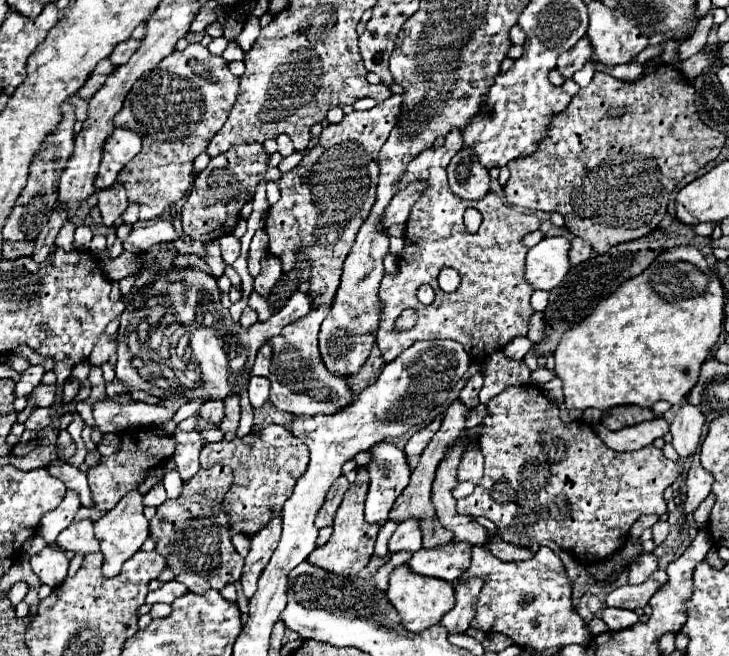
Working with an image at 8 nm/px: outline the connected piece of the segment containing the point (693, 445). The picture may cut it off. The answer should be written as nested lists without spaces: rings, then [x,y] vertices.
[[[689,402],[681,404],[681,408],[677,410],[677,414],[671,422],[673,446],[681,458],[695,454],[699,440],[701,440],[703,424],[705,424],[705,416],[697,406],[693,406]]]

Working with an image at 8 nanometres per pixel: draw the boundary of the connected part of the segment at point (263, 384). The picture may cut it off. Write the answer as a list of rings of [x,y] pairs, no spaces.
[[[251,378],[249,380],[249,400],[253,408],[259,408],[269,398],[269,380],[267,378]]]

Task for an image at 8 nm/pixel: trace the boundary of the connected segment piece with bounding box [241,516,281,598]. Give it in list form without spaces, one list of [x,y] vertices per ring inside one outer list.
[[[275,516],[261,532],[257,532],[251,538],[251,548],[249,554],[245,556],[245,568],[243,568],[243,576],[241,576],[241,584],[243,584],[243,592],[247,598],[251,598],[257,590],[257,580],[261,576],[261,572],[265,570],[273,550],[277,548],[281,536],[281,518]]]

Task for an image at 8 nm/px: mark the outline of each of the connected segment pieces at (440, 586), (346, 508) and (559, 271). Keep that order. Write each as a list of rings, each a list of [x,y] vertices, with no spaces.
[[[401,564],[391,570],[387,596],[389,596],[391,604],[395,606],[395,610],[401,614],[405,628],[415,634],[427,630],[429,626],[439,624],[441,618],[453,608],[453,602],[455,602],[455,590],[453,590],[451,582],[445,582],[441,578],[413,574],[413,570],[409,570],[407,564]]]
[[[359,468],[357,480],[349,486],[349,490],[347,490],[347,494],[337,510],[335,522],[333,522],[333,534],[325,546],[315,548],[311,552],[311,556],[307,558],[311,564],[321,566],[321,568],[335,572],[335,574],[341,574],[341,576],[357,574],[359,570],[363,570],[369,564],[379,526],[371,526],[363,520],[363,482],[369,482],[369,472],[365,468]]]
[[[545,238],[527,252],[525,278],[535,290],[553,290],[569,272],[569,238]]]

